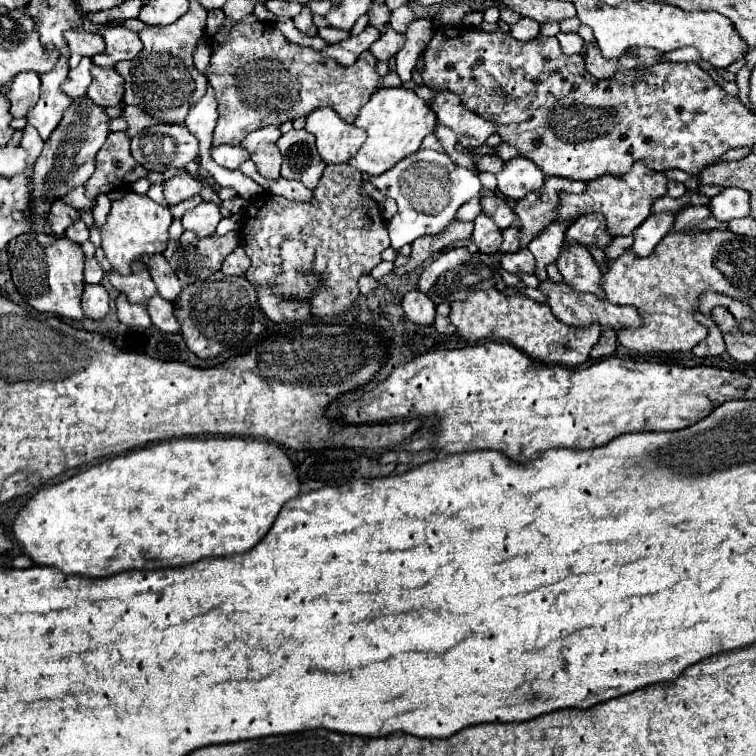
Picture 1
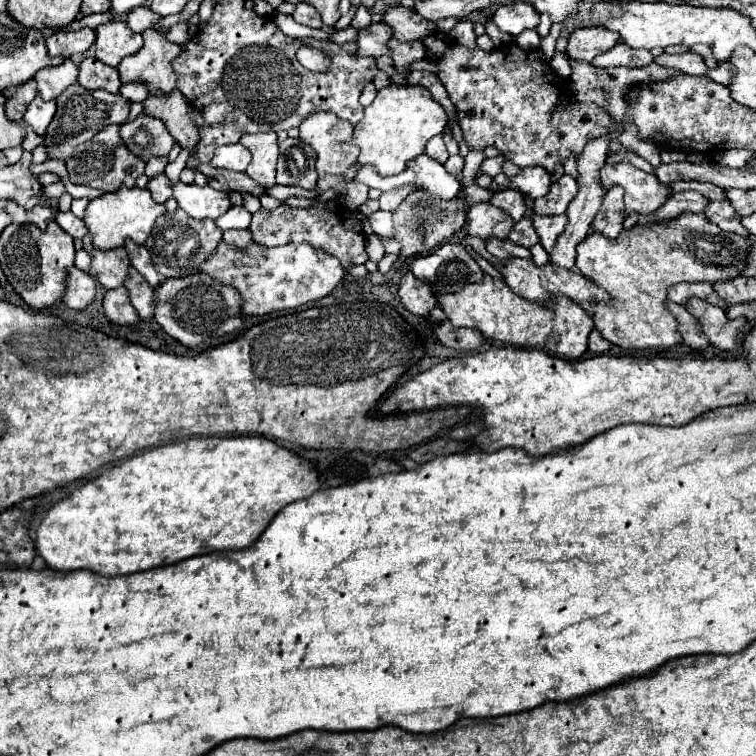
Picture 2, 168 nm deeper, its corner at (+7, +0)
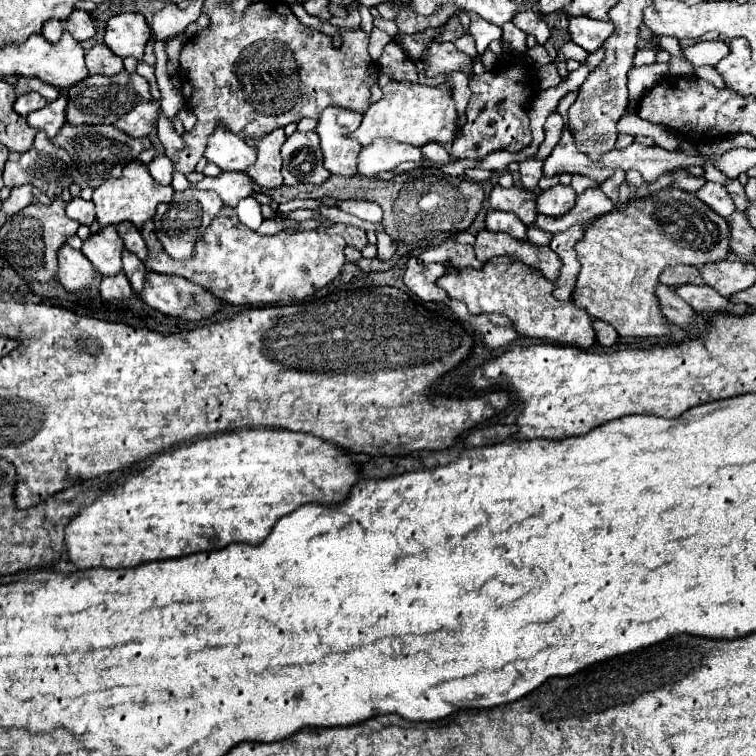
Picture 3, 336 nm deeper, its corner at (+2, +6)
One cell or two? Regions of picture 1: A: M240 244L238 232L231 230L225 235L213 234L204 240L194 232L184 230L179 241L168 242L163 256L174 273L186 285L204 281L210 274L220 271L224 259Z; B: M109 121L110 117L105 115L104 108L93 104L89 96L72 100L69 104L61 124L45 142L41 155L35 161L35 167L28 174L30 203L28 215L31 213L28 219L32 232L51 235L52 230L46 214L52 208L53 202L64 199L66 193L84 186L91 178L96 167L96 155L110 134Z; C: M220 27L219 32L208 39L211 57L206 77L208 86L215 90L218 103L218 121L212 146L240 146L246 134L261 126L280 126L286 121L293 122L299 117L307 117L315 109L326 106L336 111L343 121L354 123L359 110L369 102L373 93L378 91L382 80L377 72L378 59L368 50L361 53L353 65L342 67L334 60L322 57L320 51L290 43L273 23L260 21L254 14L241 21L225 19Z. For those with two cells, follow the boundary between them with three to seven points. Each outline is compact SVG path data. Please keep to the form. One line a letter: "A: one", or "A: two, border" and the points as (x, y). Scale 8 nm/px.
A: one
B: one
C: one

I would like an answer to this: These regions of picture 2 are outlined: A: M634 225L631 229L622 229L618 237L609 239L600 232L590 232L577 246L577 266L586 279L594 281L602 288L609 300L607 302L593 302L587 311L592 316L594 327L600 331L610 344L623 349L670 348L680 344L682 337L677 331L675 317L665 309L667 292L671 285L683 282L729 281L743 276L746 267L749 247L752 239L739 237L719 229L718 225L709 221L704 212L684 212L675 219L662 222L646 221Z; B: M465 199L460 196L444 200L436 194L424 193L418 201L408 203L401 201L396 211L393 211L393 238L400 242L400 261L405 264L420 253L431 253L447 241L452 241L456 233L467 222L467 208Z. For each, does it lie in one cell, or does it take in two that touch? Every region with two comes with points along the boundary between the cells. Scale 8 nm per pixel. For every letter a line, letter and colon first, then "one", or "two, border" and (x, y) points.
A: one
B: one

